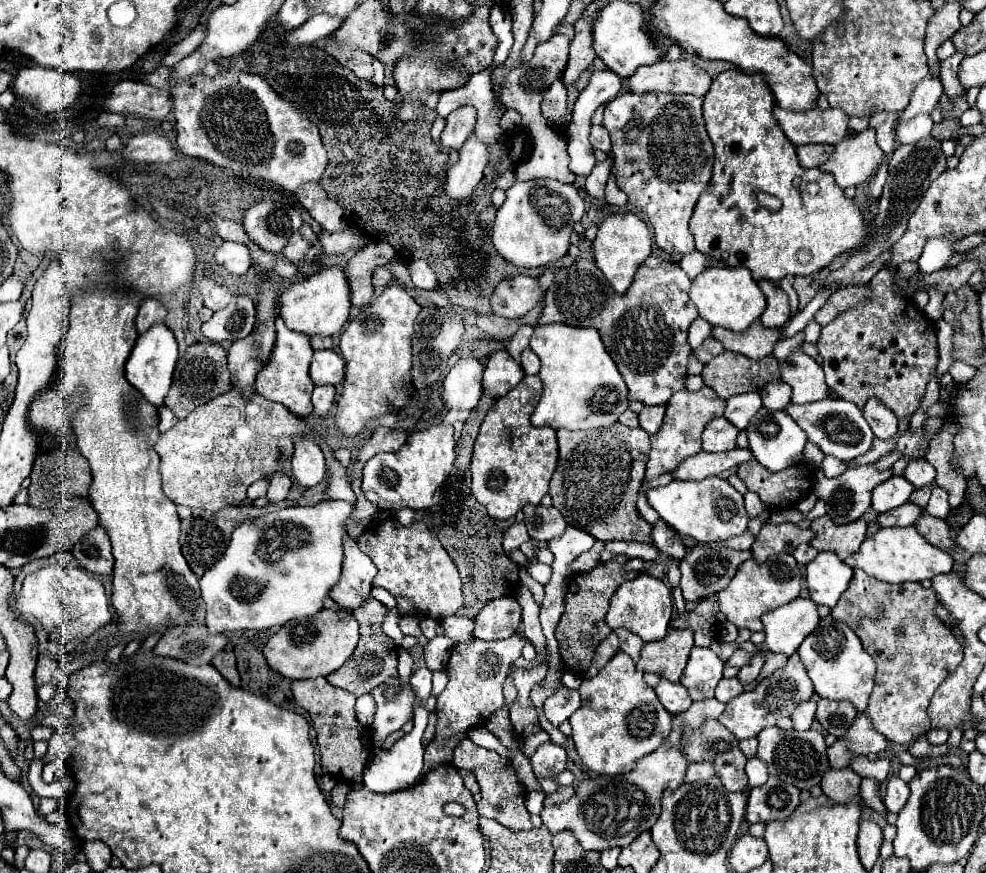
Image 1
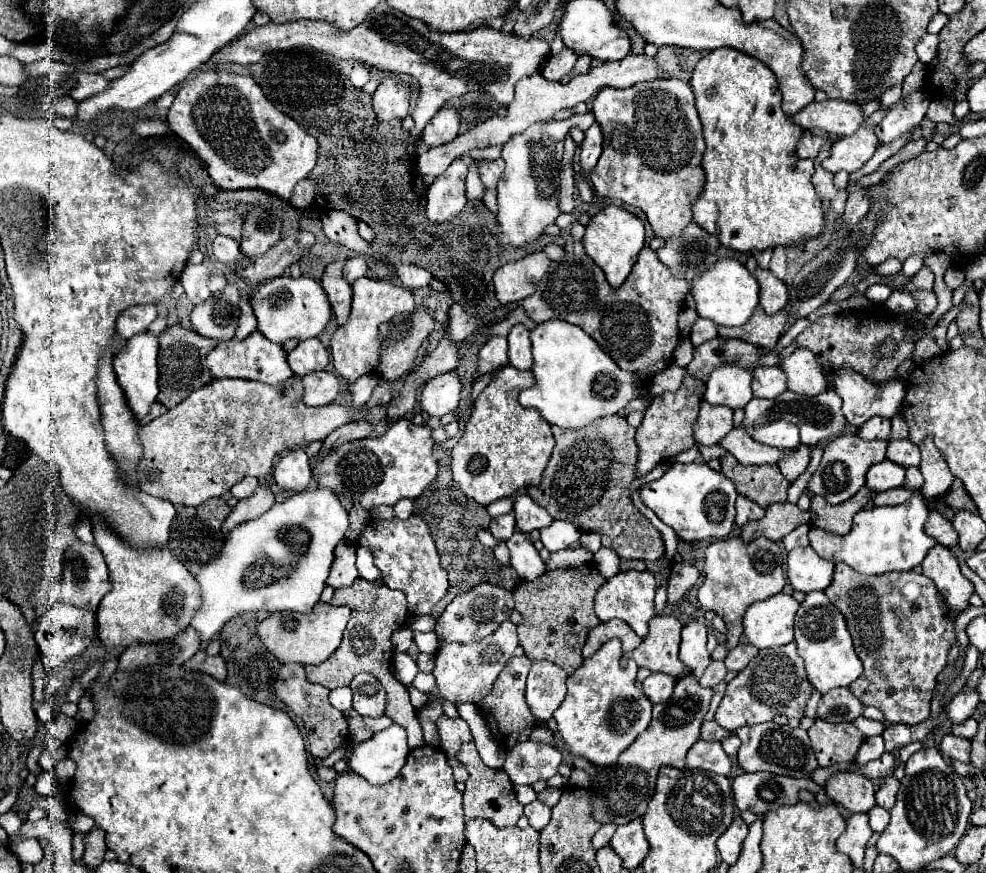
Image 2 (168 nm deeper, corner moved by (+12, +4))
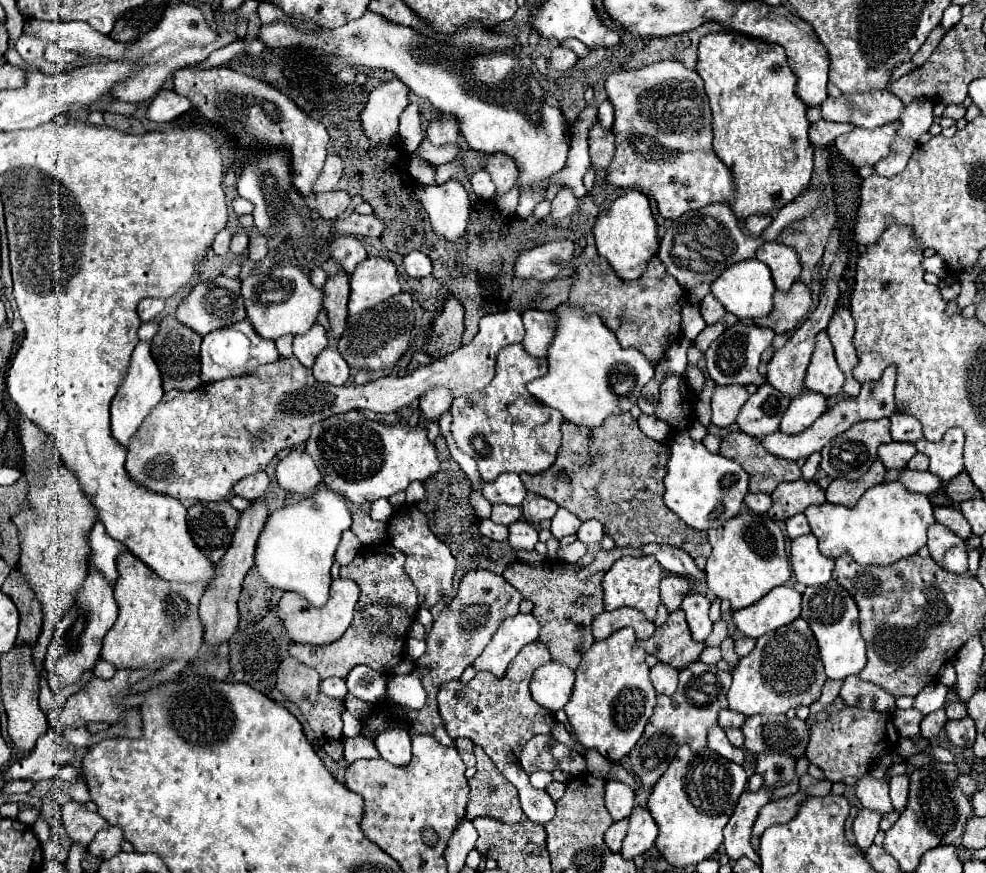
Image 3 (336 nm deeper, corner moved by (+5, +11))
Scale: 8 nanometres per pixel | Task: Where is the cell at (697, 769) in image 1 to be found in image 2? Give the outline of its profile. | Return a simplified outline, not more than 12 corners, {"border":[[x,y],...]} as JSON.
{"border":[[698,739],[688,767],[730,775],[730,757],[720,741]]}

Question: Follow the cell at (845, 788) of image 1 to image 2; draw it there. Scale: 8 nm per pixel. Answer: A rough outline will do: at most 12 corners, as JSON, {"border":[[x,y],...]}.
{"border":[[836,773],[826,793],[852,813],[876,805],[874,783]]}

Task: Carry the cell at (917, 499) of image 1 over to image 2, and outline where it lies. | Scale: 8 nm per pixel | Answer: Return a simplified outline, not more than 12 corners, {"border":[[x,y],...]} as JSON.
{"border":[[918,467],[906,469],[904,487],[920,489],[922,473]]}

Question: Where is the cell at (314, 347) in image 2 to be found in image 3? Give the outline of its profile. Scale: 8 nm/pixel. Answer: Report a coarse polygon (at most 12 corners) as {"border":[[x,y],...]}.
{"border":[[315,324],[295,336],[293,354],[311,368],[329,346],[327,330]]}

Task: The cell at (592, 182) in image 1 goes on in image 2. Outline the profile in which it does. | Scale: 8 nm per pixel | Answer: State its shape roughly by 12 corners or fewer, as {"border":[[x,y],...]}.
{"border":[[594,123],[582,141],[580,167],[588,177],[602,153],[602,131]]}

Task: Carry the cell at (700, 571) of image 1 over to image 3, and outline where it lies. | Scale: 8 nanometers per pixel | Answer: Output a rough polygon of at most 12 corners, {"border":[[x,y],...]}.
{"border":[[671,574],[661,580],[661,602],[669,612],[691,590],[689,578]]}

